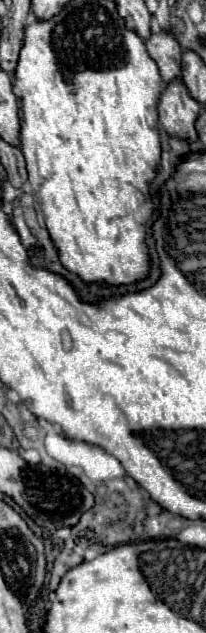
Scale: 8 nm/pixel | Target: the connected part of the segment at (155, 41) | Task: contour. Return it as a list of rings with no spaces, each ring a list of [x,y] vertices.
[[[158,32],[146,40],[148,54],[156,60],[162,80],[170,82],[180,74],[180,60],[182,60],[182,46],[172,32]]]

